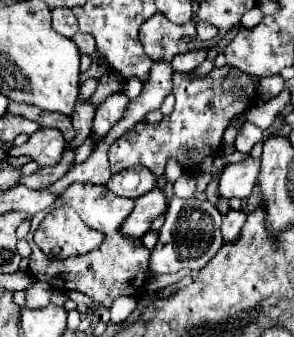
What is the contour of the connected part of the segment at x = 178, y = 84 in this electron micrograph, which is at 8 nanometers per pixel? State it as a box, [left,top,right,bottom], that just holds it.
[109,65,259,175]

